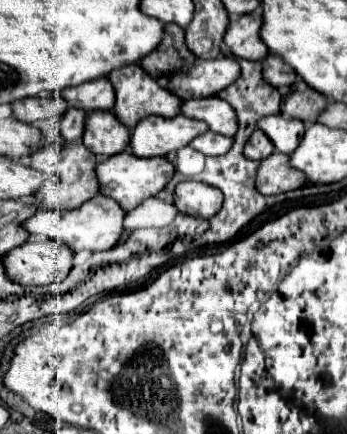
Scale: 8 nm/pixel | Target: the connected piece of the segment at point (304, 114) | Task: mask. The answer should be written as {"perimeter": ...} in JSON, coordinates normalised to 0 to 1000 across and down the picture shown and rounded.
{"perimeter":[[[865,177],[836,200],[836,214],[813,233],[813,260],[836,265],[841,274],[865,279],[899,279],[911,283],[922,260],[945,247],[945,228],[899,205],[888,191],[876,191]]]}

